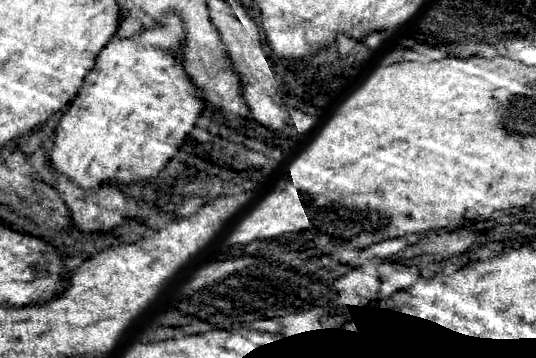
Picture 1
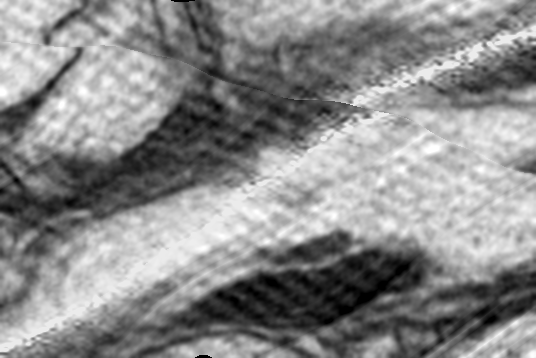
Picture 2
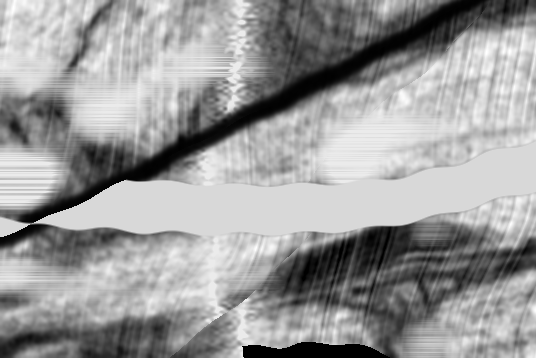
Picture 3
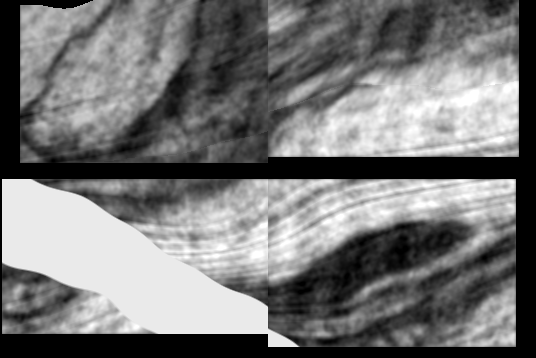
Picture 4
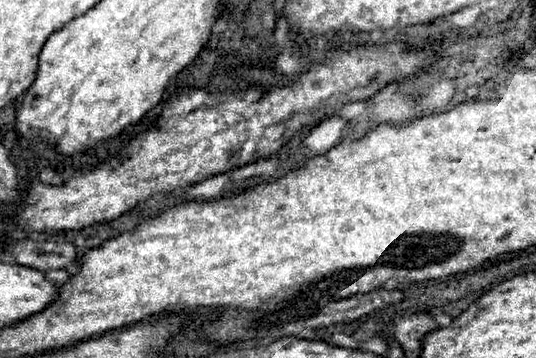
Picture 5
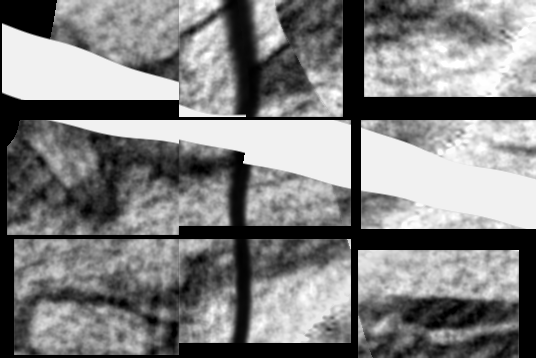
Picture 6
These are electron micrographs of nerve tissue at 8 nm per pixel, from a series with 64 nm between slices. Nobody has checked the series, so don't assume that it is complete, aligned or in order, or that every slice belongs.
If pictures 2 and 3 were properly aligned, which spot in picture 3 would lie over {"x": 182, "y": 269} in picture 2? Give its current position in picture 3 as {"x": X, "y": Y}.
{"x": 174, "y": 307}

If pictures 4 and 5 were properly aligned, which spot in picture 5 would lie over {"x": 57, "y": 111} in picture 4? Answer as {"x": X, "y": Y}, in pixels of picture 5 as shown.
{"x": 36, "y": 112}

